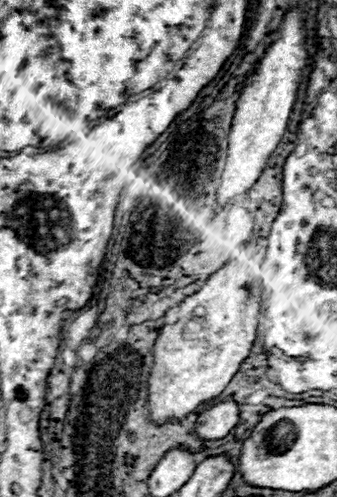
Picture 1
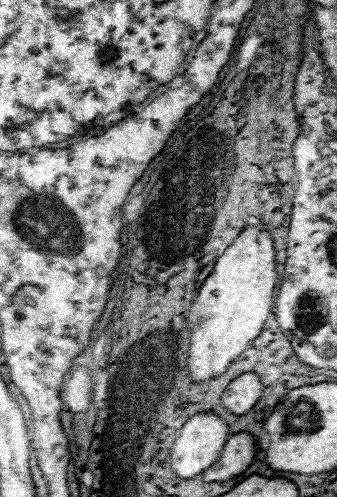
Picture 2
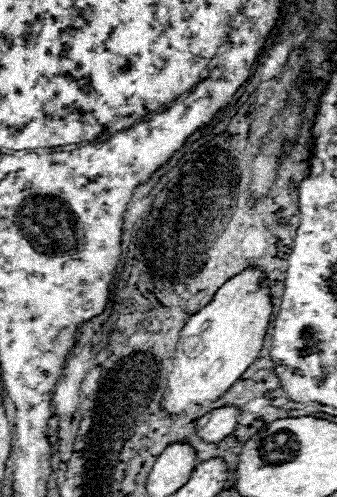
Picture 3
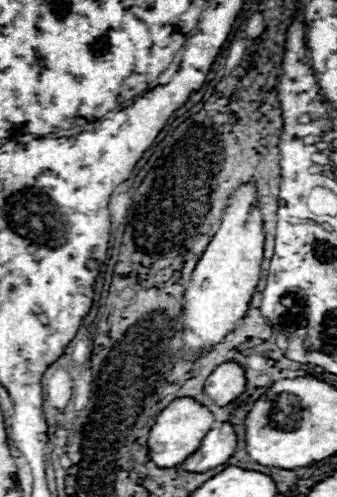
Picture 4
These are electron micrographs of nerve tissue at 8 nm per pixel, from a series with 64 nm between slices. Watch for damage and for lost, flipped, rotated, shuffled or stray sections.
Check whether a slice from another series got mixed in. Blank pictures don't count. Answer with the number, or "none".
none

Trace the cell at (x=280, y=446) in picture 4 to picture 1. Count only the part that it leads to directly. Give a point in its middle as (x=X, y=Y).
(x=299, y=447)

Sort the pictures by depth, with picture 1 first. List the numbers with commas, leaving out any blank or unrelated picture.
1, 3, 2, 4

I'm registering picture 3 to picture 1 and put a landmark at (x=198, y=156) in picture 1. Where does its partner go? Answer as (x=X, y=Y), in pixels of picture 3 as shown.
(x=214, y=174)

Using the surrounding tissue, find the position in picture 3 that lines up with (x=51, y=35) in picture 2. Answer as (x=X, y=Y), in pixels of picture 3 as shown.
(x=75, y=39)

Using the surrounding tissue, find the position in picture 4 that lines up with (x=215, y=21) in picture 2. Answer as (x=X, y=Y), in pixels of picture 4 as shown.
(x=207, y=15)

